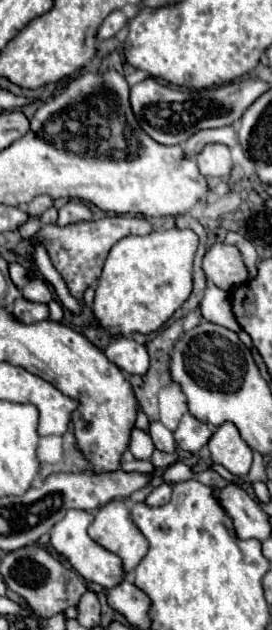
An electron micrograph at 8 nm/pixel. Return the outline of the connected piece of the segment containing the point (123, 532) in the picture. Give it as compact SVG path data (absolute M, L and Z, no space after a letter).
M113 499L103 505L97 511L89 533L105 549L119 553L119 557L123 557L123 565L127 565L127 571L135 569L149 551L149 541L131 521L129 509L123 499Z

